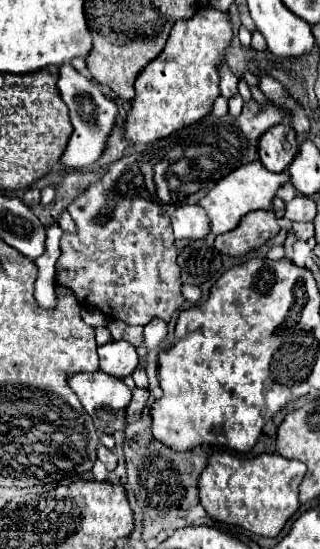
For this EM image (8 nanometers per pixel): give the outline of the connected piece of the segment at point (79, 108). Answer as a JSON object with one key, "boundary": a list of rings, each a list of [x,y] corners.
{"boundary":[[[69,63],[67,65],[61,65],[59,67],[59,81],[57,81],[57,89],[61,93],[61,99],[65,101],[65,105],[69,107],[69,113],[71,113],[71,123],[73,123],[73,135],[67,143],[67,149],[61,157],[61,163],[65,167],[71,167],[71,169],[79,169],[79,167],[89,167],[93,165],[101,153],[103,153],[103,147],[105,147],[105,141],[107,141],[107,135],[111,133],[111,127],[115,123],[115,117],[117,117],[117,105],[113,101],[109,101],[99,85],[81,75],[79,71],[75,71]]]}

